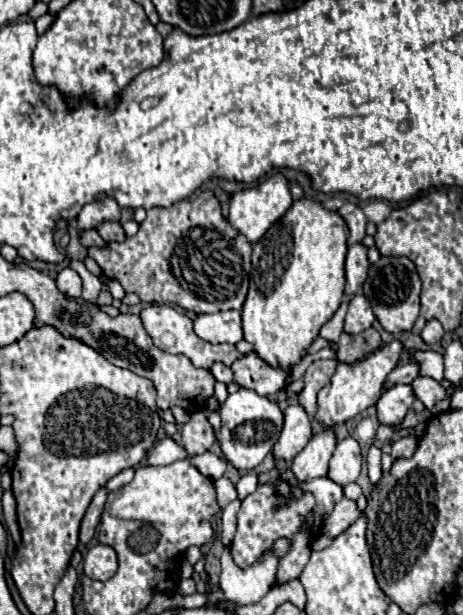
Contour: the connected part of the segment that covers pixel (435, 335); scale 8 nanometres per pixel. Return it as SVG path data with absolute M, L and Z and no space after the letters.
M430 320L430 322L424 326L424 330L422 330L422 334L420 334L420 336L422 336L422 340L424 340L428 346L432 346L432 344L440 342L442 334L444 334L442 324L440 324L438 320Z

